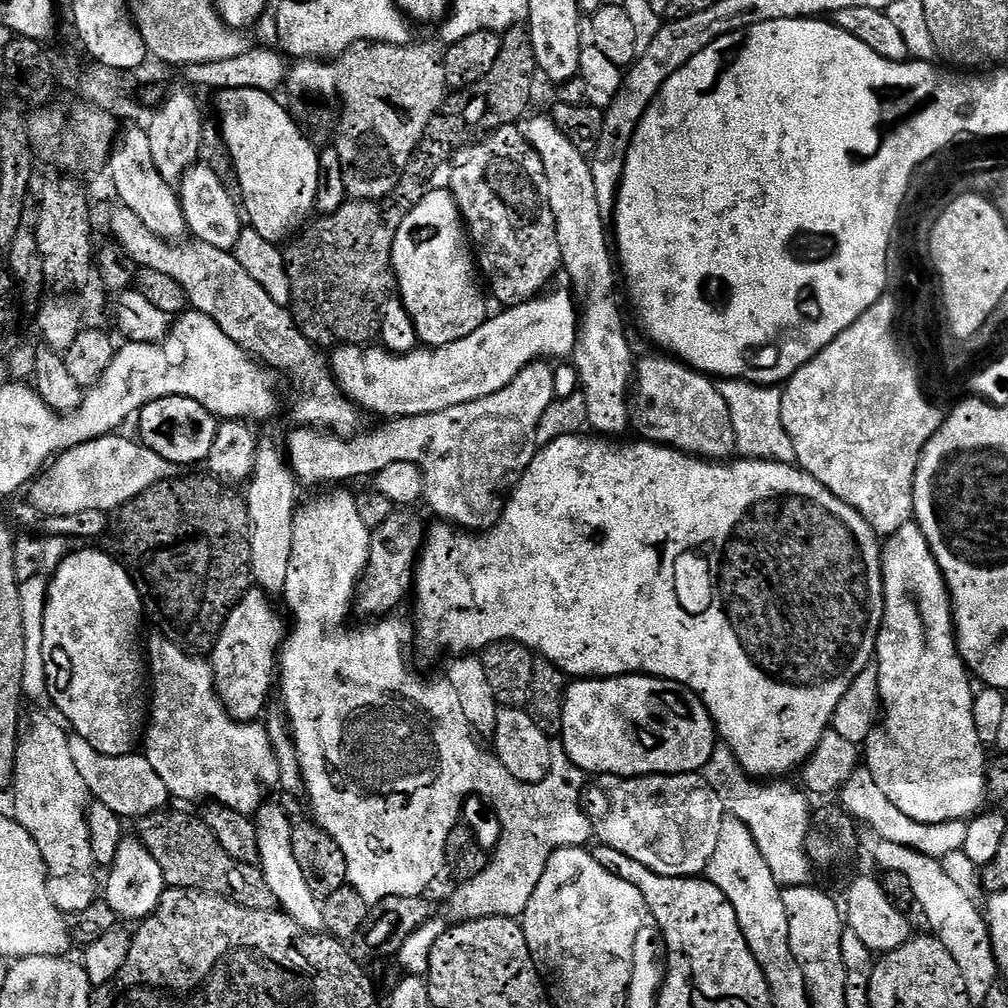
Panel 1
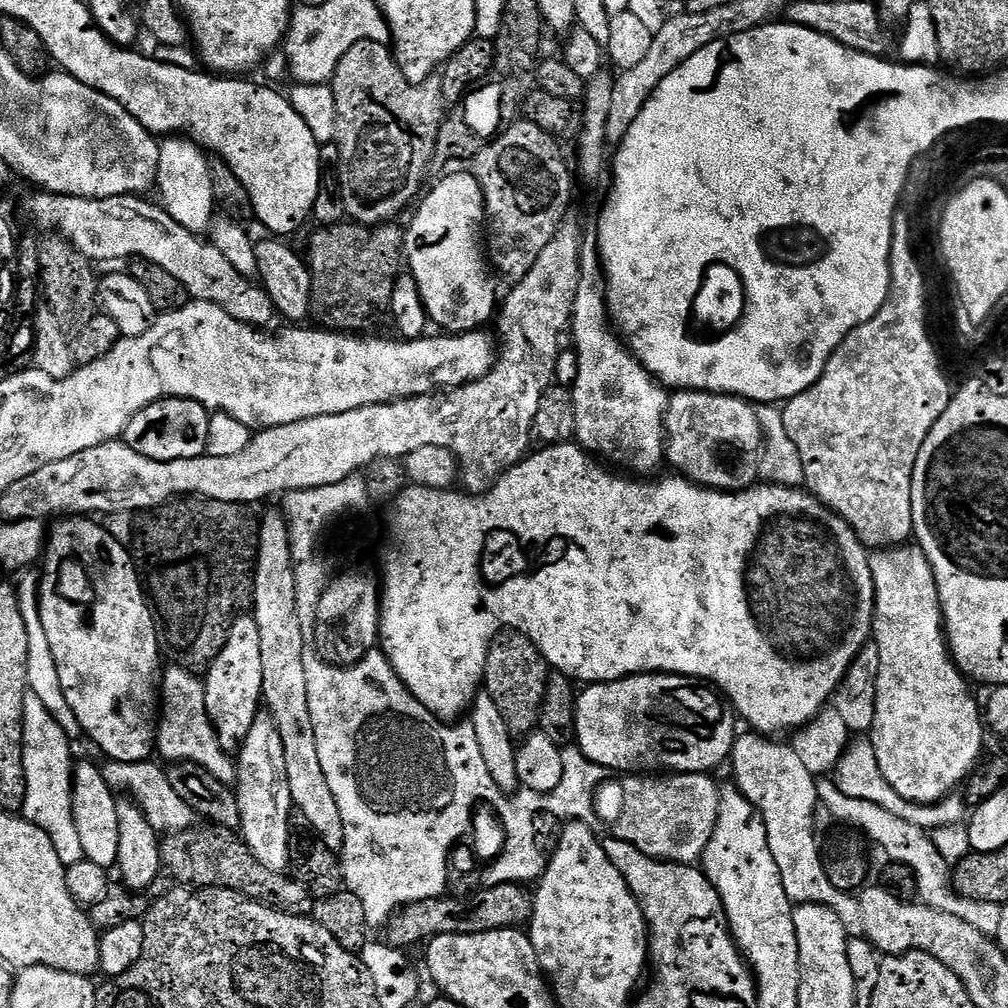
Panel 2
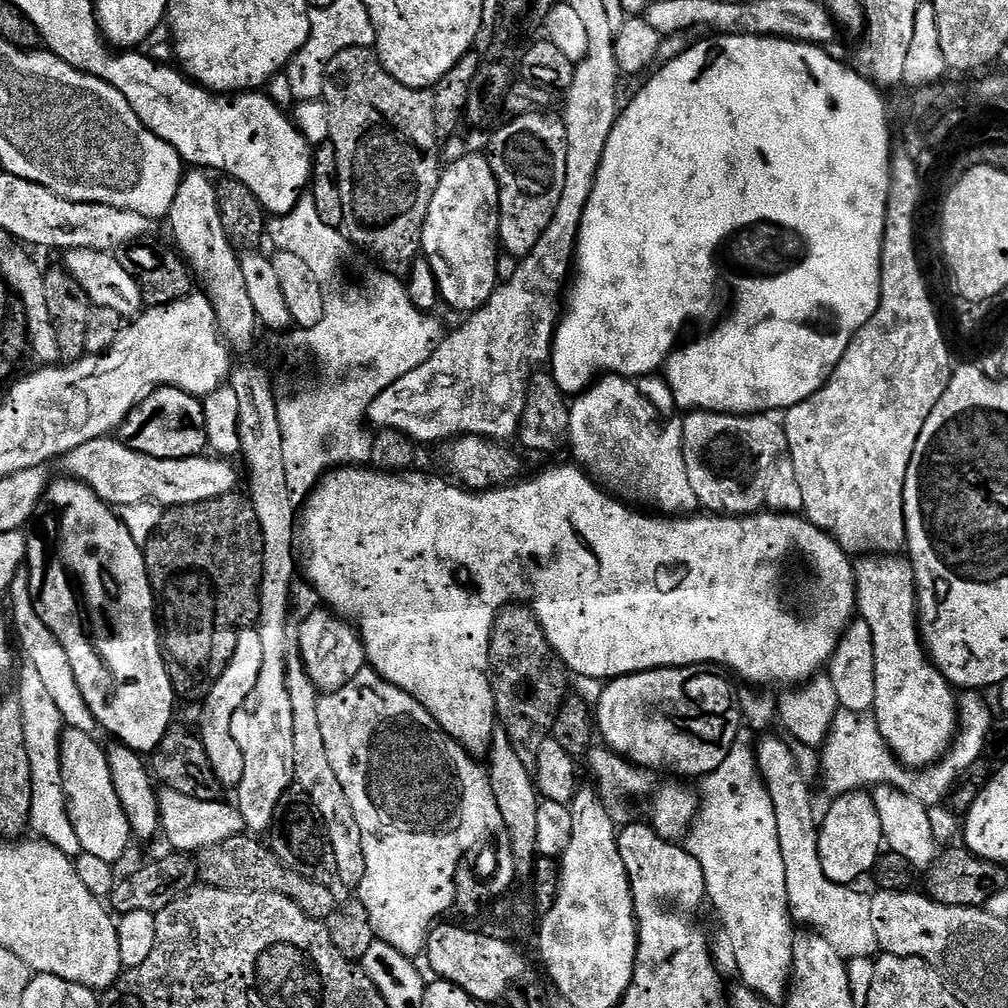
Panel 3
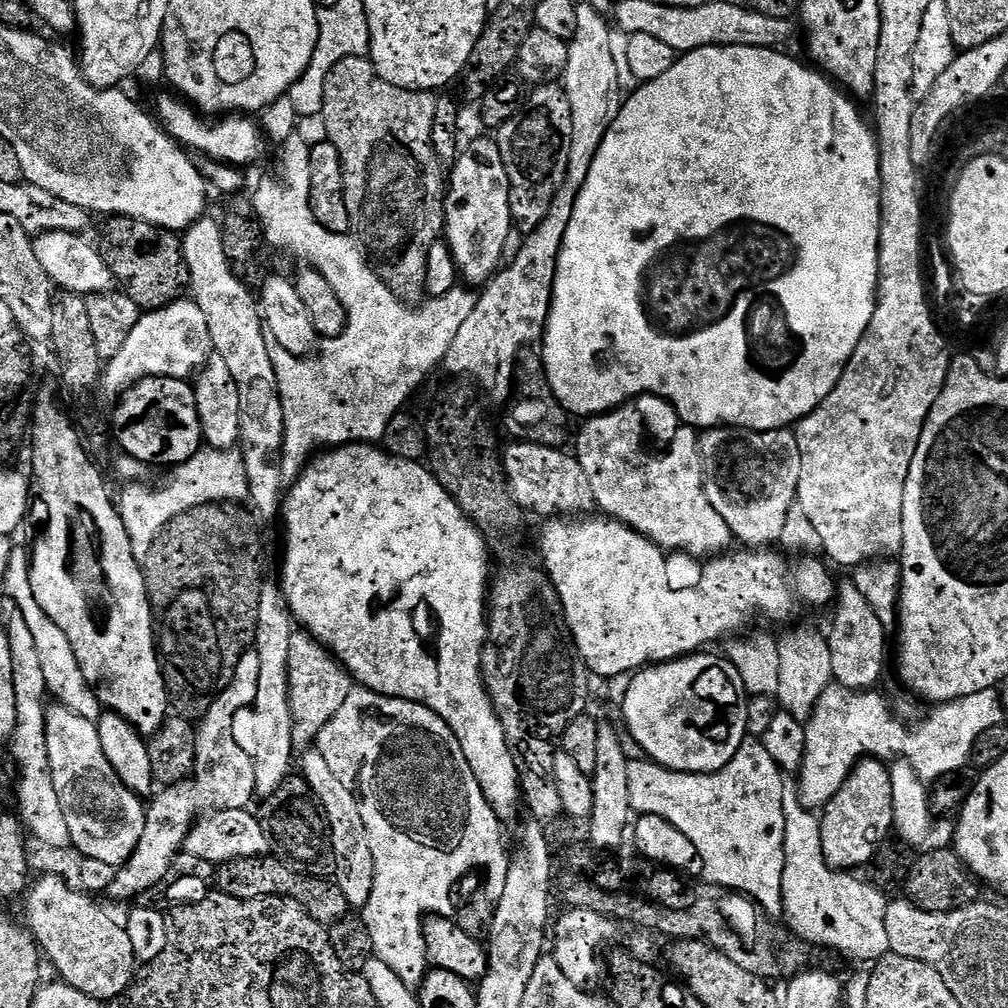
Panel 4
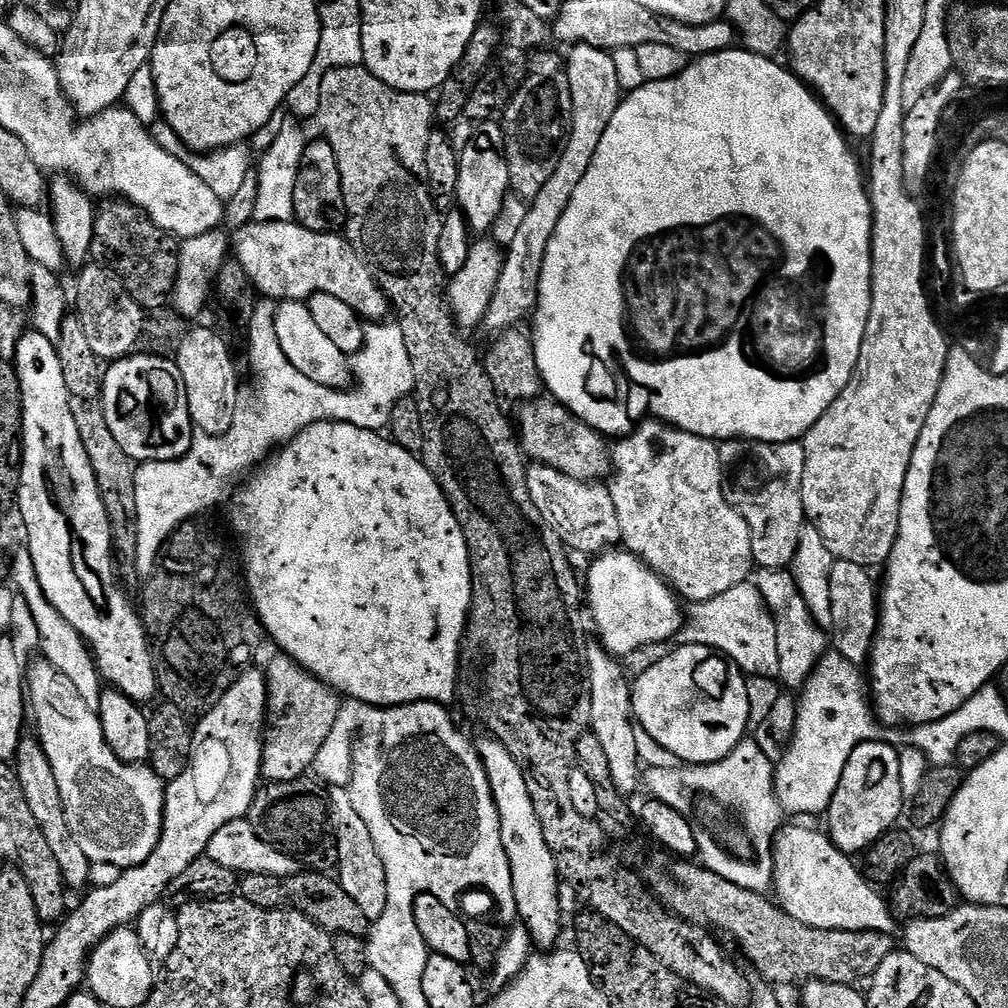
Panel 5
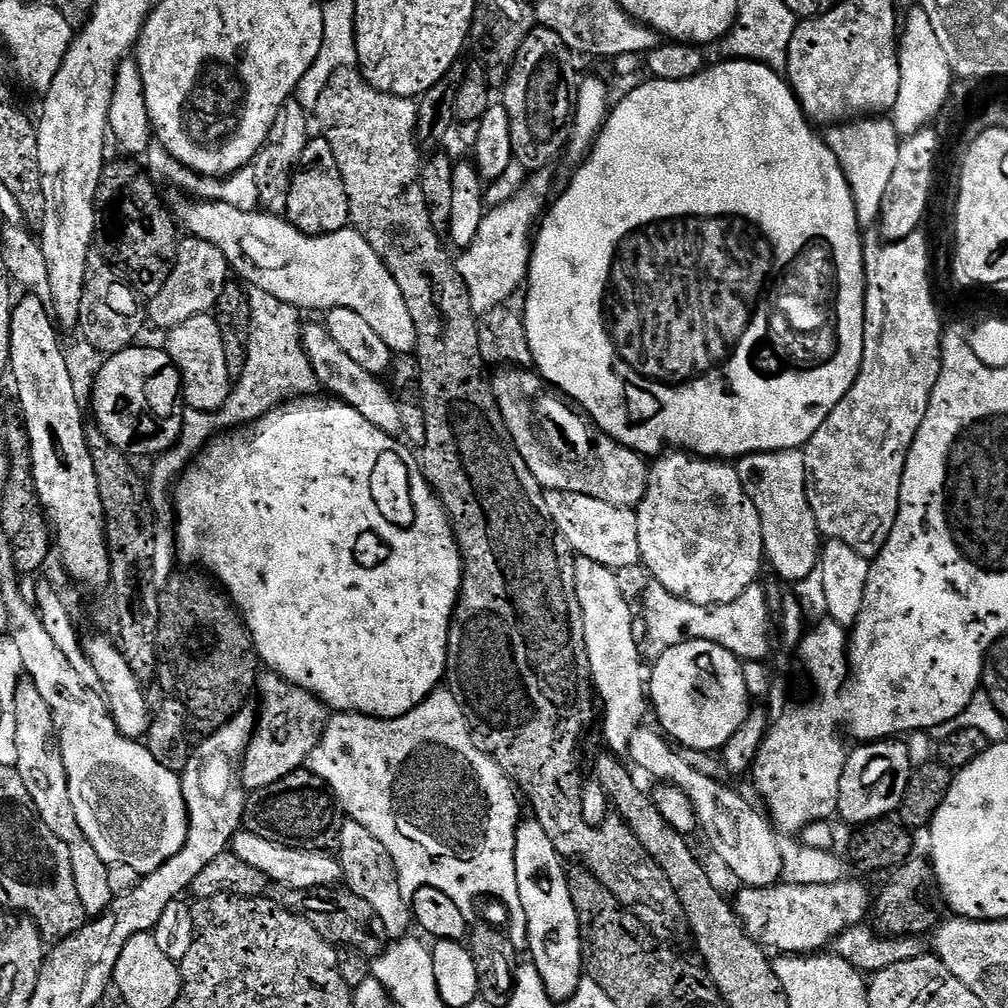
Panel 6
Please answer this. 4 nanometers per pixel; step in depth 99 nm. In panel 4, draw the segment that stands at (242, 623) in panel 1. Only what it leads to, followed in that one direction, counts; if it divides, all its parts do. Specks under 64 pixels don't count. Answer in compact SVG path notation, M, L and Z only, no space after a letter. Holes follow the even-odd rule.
M254 650L242 654L230 686L222 690L196 728L196 769L189 779L167 785L151 797L152 805L149 803L146 808L146 826L142 830L142 838L138 838L138 846L134 846L131 858L117 867L114 882L110 882L108 887L109 897L132 900L151 888L159 889L166 872L182 852L189 830L199 817L210 812L238 810L251 805L256 793L254 762L250 754L246 754L246 750L234 742L232 723L238 710L248 708L254 702L261 670L262 662Z

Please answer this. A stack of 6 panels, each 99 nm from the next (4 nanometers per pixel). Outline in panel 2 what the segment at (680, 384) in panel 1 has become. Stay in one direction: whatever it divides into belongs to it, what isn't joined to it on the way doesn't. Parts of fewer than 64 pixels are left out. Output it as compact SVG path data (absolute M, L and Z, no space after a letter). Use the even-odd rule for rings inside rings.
M693 388L673 391L667 397L667 407L664 409L664 438L667 463L672 463L679 475L701 488L715 488L717 492L740 492L757 483L762 451L760 423L753 405L739 396L699 392Z

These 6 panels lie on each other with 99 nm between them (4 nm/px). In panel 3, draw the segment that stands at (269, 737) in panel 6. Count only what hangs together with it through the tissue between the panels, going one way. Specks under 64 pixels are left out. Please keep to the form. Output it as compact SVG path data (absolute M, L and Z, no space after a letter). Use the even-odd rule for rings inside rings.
M319 606L300 624L300 634L298 640L300 649L298 655L300 661L304 663L306 674L310 678L310 682L314 684L317 690L327 694L338 691L342 686L346 686L346 682L350 682L350 678L354 678L366 666L366 653L364 651L364 643L360 640L360 633L349 621L343 616L336 615L335 612L327 607Z

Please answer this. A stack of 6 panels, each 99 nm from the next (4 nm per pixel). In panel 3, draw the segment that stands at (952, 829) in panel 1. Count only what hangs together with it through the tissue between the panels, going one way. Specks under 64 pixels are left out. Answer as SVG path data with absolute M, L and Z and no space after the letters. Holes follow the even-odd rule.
M964 690L958 696L958 731L956 739L947 756L935 765L936 777L929 784L923 784L915 771L909 770L896 759L878 730L875 715L863 712L840 711L834 718L828 741L824 743L820 755L820 775L829 797L845 796L848 792L872 790L877 785L888 784L907 796L912 796L927 806L933 806L945 799L946 793L960 779L962 773L970 770L976 760L985 755L986 734L990 730L994 713L988 709L981 693L976 690Z

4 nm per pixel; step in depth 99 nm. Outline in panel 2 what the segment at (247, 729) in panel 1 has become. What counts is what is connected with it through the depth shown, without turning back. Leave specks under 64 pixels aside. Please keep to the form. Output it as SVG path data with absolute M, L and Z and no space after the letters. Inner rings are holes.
M175 666L163 669L162 679L158 684L158 723L154 748L168 762L197 764L210 770L210 774L214 774L218 782L229 786L236 783L237 761L233 757L231 760L228 757L231 756L229 749L220 745L220 739L206 710L203 679L195 671Z

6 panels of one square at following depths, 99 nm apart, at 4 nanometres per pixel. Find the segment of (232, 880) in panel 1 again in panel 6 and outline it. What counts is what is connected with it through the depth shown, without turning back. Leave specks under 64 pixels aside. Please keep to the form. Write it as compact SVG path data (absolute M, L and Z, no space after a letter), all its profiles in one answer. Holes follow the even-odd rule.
M344 886L331 888L286 888L281 887L274 899L287 912L301 916L322 938L326 938L333 946L354 948L364 956L375 958L387 949L390 937L386 926L382 926L382 918L374 914L370 902L358 898L358 894L348 891Z

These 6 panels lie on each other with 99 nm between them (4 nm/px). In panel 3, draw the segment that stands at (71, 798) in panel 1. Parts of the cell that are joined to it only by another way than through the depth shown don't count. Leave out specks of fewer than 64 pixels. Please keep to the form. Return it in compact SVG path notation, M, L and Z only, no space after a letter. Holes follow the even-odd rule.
M25 659L18 668L18 695L22 706L22 726L26 726L26 754L30 754L30 778L32 779L32 801L30 802L31 831L39 839L50 842L62 854L70 857L80 855L78 834L74 834L74 826L70 822L66 794L62 786L62 762L60 761L60 739L64 737L66 725L62 714L58 714L58 706L54 698L43 684L38 669Z

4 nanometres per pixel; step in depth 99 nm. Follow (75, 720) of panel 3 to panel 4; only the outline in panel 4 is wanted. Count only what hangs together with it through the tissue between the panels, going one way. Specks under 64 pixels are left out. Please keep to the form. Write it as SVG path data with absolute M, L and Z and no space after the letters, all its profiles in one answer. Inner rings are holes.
M13 547L2 588L6 595L17 603L22 617L26 618L31 637L35 641L35 649L38 650L39 661L42 662L42 671L45 674L49 693L59 703L74 710L74 714L82 714L82 718L87 720L99 721L102 715L101 702L96 696L96 691L86 682L82 674L82 666L78 666L78 658L74 658L74 646L70 646L66 634L62 634L62 630L58 630L58 626L50 622L50 614L46 614L46 610L38 606L38 598L34 598L34 586L30 586L30 569L32 569L32 561L29 549Z

